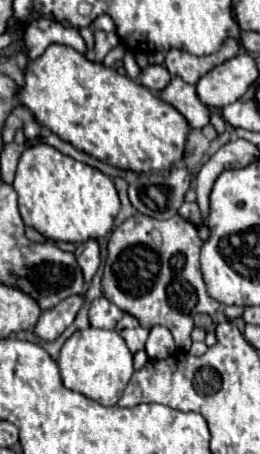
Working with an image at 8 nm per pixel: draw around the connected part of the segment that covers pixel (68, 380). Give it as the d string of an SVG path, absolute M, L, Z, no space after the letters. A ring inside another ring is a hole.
M93 326L77 330L71 338L65 340L57 364L65 388L81 392L103 406L115 406L119 402L119 392L123 394L133 374L133 354L129 352L125 340L115 330L103 330Z

